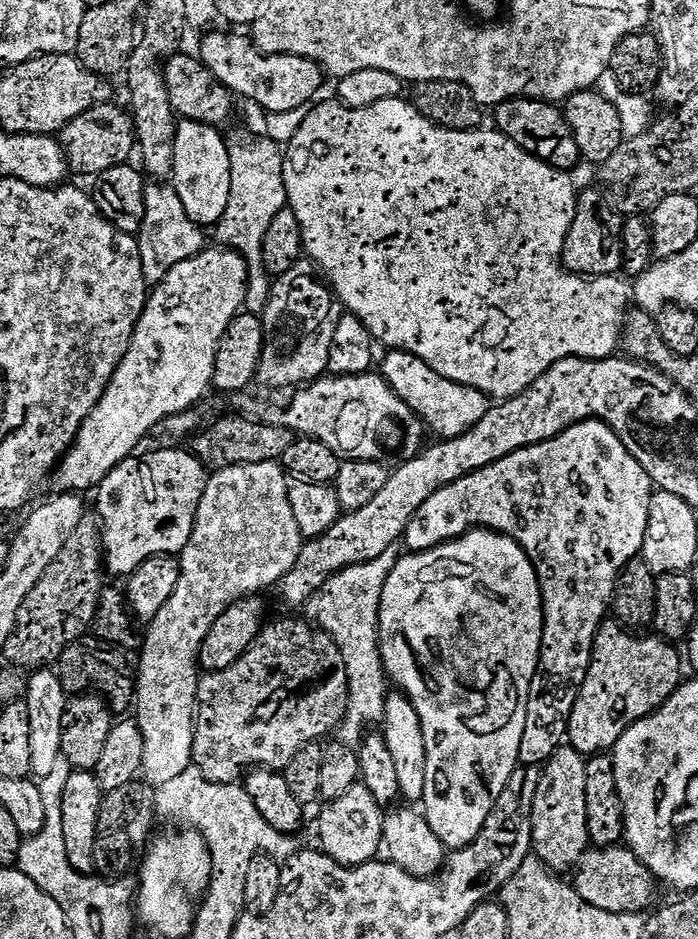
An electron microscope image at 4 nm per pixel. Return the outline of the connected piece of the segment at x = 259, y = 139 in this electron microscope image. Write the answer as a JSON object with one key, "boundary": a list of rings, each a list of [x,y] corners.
{"boundary":[[[236,128],[227,133],[226,143],[230,154],[230,202],[226,202],[226,214],[222,214],[220,223],[214,232],[221,245],[240,253],[248,263],[248,289],[244,299],[244,308],[249,313],[263,313],[272,293],[273,281],[262,262],[262,238],[274,214],[288,203],[284,185],[284,152],[268,136],[255,136],[244,128]]]}

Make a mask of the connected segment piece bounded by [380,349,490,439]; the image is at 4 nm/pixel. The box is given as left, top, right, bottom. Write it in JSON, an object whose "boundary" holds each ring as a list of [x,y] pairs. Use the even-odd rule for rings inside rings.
{"boundary":[[[393,349],[385,355],[387,356],[380,369],[381,375],[410,405],[413,413],[420,417],[431,431],[433,429],[438,434],[437,437],[452,439],[461,436],[481,421],[488,412],[490,400],[484,392],[443,378],[429,364],[409,352]]]}

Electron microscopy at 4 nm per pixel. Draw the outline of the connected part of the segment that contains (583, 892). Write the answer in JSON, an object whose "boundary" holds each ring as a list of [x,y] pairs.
{"boundary":[[[622,844],[606,848],[589,847],[576,865],[573,875],[572,885],[577,894],[588,904],[612,913],[643,913],[654,906],[652,904],[660,890],[659,881],[652,871],[631,848]]]}

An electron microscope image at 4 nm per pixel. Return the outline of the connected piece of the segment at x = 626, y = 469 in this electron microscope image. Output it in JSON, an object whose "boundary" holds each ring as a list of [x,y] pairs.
{"boundary":[[[593,418],[584,420],[581,424],[570,426],[565,432],[559,432],[554,438],[550,438],[546,442],[519,448],[514,454],[510,454],[482,470],[458,478],[458,482],[450,482],[450,486],[442,486],[442,490],[430,494],[430,498],[426,498],[426,502],[422,502],[422,506],[418,506],[418,514],[414,514],[414,518],[408,523],[408,528],[404,532],[402,540],[405,545],[409,544],[409,549],[412,552],[425,552],[431,548],[437,548],[439,544],[445,544],[447,540],[454,540],[458,534],[470,532],[473,528],[483,528],[492,524],[500,524],[500,530],[501,528],[512,528],[512,539],[519,542],[525,554],[528,555],[529,552],[532,552],[529,557],[532,559],[532,565],[535,567],[540,564],[540,571],[538,572],[544,572],[544,585],[540,587],[540,593],[542,598],[548,596],[548,601],[544,603],[544,623],[548,625],[548,636],[542,634],[542,642],[540,643],[540,661],[544,664],[544,668],[539,665],[536,668],[528,695],[526,730],[522,734],[522,746],[520,747],[521,765],[543,766],[565,743],[570,714],[574,710],[574,702],[578,698],[580,687],[586,678],[588,667],[592,661],[592,647],[594,646],[596,631],[600,629],[602,621],[609,615],[610,605],[613,603],[613,593],[616,591],[617,580],[621,572],[632,559],[643,553],[653,491],[652,480],[646,474],[644,467],[640,465],[640,461],[636,459],[635,454],[620,441],[619,432],[611,424]]]}

